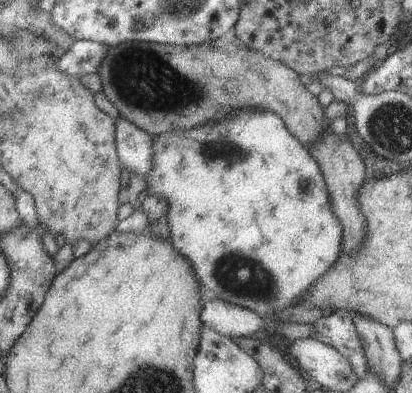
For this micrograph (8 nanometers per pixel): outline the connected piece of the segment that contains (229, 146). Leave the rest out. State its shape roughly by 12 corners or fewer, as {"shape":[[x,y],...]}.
{"shape":[[273,111],[153,137],[147,196],[269,321],[331,269],[321,168]]}

